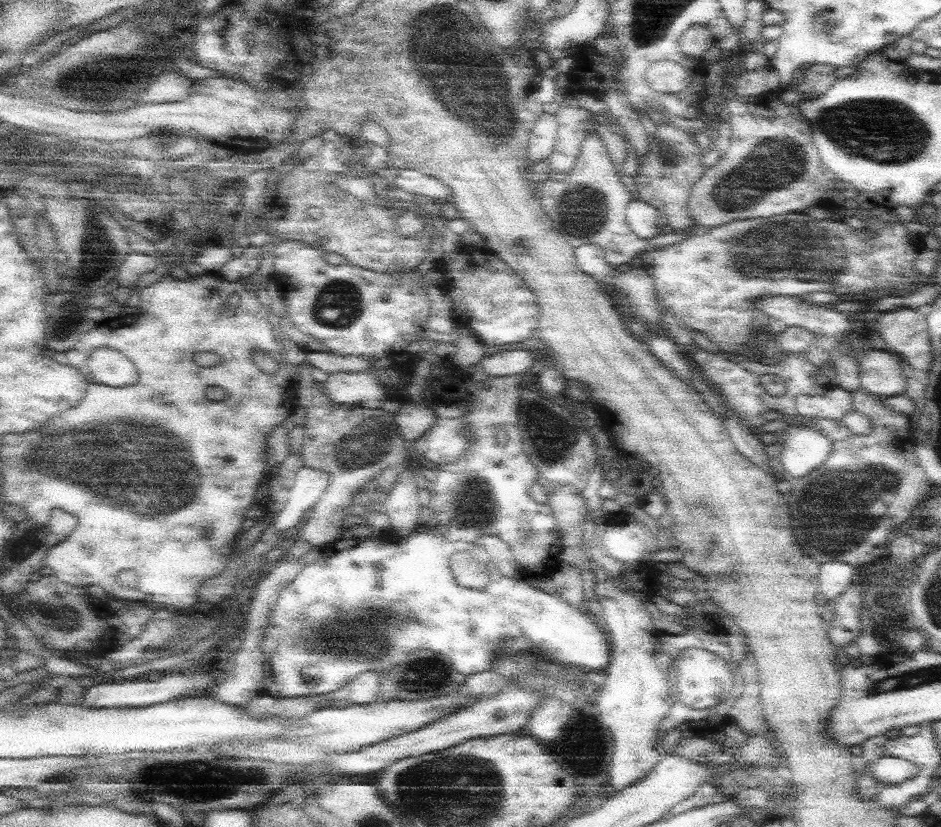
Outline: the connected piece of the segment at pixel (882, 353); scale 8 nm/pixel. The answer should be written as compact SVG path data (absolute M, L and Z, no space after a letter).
M865 350L859 364L861 388L885 398L903 394L907 390L907 378L901 370L901 362L905 362L901 356L887 350Z

